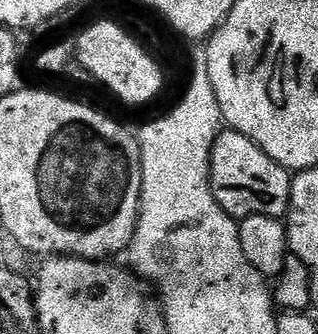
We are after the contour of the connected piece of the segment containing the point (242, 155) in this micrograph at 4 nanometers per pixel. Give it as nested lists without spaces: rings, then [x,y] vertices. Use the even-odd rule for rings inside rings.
[[[224,130],[217,136],[212,148],[212,193],[218,206],[237,221],[247,216],[287,217],[292,177],[293,173],[274,162],[274,158],[246,138],[246,134]]]

